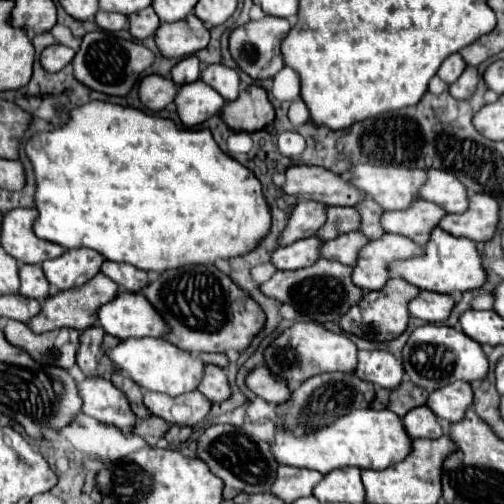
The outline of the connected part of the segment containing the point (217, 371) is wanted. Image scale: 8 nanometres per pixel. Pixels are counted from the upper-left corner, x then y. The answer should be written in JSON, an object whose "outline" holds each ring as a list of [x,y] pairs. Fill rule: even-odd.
{"outline":[[[206,365],[204,367],[204,377],[198,385],[198,391],[202,395],[206,395],[212,403],[220,403],[220,401],[228,399],[230,397],[230,387],[228,387],[226,375],[224,375],[224,369],[216,367],[216,365]]]}

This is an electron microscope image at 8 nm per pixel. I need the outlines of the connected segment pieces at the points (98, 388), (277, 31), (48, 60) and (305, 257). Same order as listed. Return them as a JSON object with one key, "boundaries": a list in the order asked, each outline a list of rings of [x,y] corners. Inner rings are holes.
{"boundaries":[[[[86,377],[78,383],[78,395],[82,397],[82,413],[98,419],[100,423],[114,425],[118,429],[128,429],[136,423],[126,395],[108,379]]],[[[266,15],[260,21],[250,21],[230,33],[230,53],[238,67],[246,71],[252,79],[268,79],[274,77],[284,67],[284,57],[280,51],[280,45],[290,31],[290,23],[280,17]]],[[[50,45],[42,51],[40,63],[46,71],[50,73],[58,73],[60,69],[64,69],[72,59],[74,59],[74,49],[66,47],[66,45]]],[[[306,237],[300,241],[294,241],[292,245],[286,247],[278,247],[270,261],[276,269],[300,269],[306,265],[312,265],[320,255],[318,255],[318,247],[322,241],[318,241],[316,237]]]]}

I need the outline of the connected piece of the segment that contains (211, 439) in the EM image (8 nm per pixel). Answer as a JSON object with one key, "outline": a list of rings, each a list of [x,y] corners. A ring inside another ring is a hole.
{"outline":[[[210,425],[198,437],[198,457],[210,467],[210,471],[224,481],[224,499],[232,499],[238,493],[268,493],[274,483],[274,473],[278,465],[270,455],[268,443],[248,435],[244,429],[234,425]]]}

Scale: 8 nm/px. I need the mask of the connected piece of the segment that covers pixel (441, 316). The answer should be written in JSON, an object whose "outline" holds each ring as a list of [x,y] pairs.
{"outline":[[[422,291],[418,293],[418,297],[414,297],[408,303],[408,313],[426,323],[440,323],[448,319],[452,307],[454,307],[454,299],[450,295]]]}

